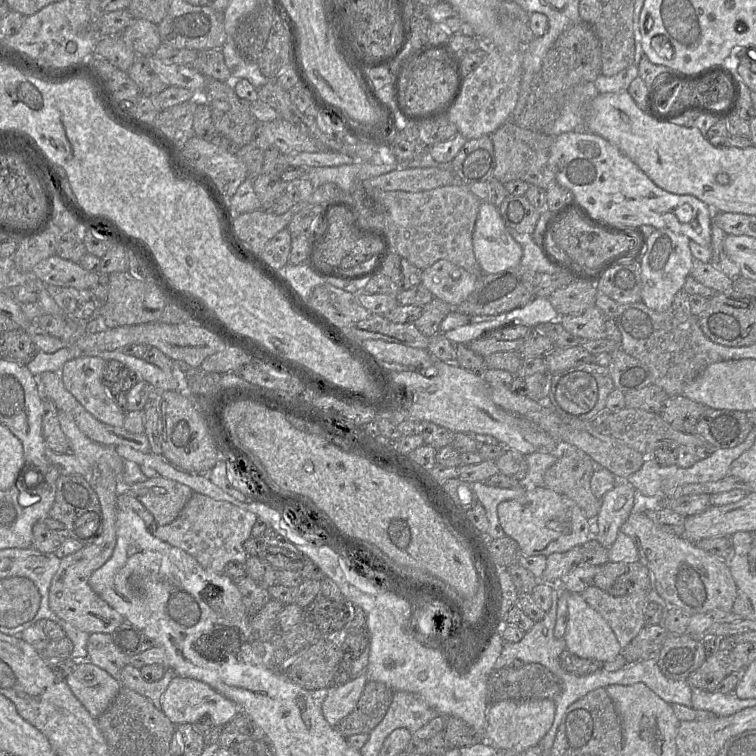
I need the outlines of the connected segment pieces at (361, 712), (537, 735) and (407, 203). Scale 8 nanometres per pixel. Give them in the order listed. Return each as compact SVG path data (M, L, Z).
M369 680L355 708L333 727L345 738L369 734L385 717L393 695L394 690L388 685Z
M506 699L490 704L487 710L485 740L497 748L520 753L539 744L552 726L555 710L556 704L553 699Z
M369 180L362 182L369 198L385 208L385 233L388 237L388 252L407 259L415 267L424 270L438 260L448 260L479 278L483 273L475 258L472 234L481 201L469 190L469 185L454 182L432 190L421 192L382 191L372 187Z

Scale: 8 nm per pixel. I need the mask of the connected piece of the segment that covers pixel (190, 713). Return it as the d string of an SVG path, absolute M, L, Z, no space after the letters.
M175 676L163 693L161 710L175 725L193 724L199 719L209 719L213 726L224 726L240 712L233 701L215 691L208 684L181 676Z

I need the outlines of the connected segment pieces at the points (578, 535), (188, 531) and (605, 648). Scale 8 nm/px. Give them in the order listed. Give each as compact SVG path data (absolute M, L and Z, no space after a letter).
M526 487L526 491L520 497L500 502L497 513L505 535L514 539L520 553L527 556L548 556L552 553L565 552L575 546L582 546L593 536L593 521L584 515L577 503L546 487Z
M193 493L179 516L172 523L157 527L155 537L184 550L193 556L205 569L215 573L222 573L227 563L246 561L248 555L244 550L243 543L251 537L251 530L256 520L257 515L253 512L226 501L215 500L203 494Z
M576 592L568 596L563 638L571 653L602 662L616 659L623 649L607 621Z

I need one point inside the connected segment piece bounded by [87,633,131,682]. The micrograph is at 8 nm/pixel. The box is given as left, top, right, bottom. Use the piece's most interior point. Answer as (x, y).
(101, 651)

